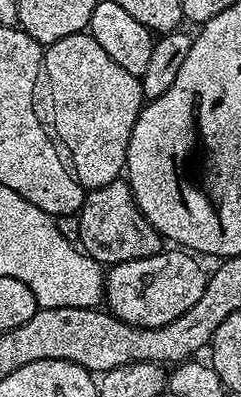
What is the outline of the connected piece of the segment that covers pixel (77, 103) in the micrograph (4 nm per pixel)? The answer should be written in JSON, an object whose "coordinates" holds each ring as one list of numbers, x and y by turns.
{"coordinates":[[85,31,48,44,43,51,43,66,51,76,57,127,61,127,61,135,69,139,73,159,77,159,73,174,78,183,92,189,122,178,131,129,135,127,143,106,140,78,127,73,123,65,111,61,103,45]]}

